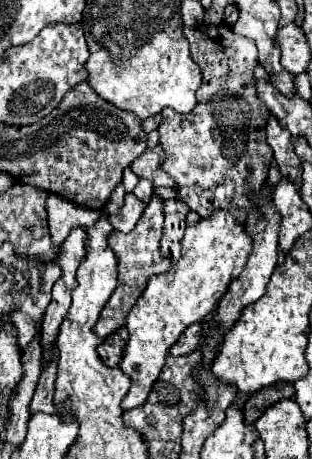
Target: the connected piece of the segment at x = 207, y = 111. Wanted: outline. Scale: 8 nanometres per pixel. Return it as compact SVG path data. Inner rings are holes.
M228 23L220 25L220 43L196 27L186 27L184 35L190 43L192 59L202 67L204 81L198 89L198 105L192 113L180 115L172 109L162 111L158 133L160 145L166 151L164 171L174 179L178 199L200 217L210 217L216 209L226 209L236 221L244 223L246 213L254 209L250 193L262 189L272 163L272 149L264 133L270 111L264 101L256 97L258 93L252 79L254 67L258 65L258 49L254 41L232 33ZM218 91L220 99L212 99Z

